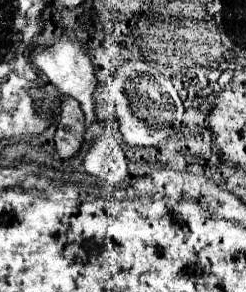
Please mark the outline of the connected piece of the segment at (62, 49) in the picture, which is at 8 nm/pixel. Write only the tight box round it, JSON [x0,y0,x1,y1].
[30,31,98,123]

